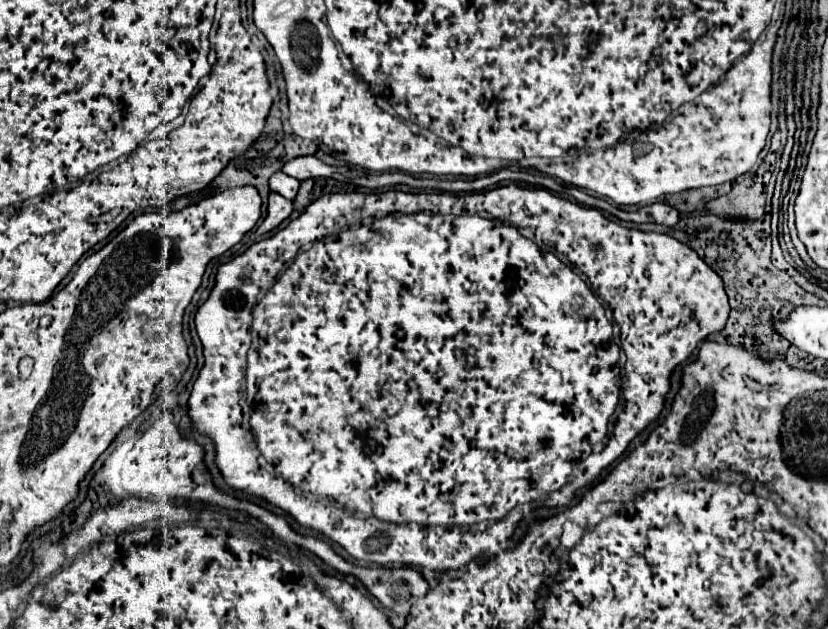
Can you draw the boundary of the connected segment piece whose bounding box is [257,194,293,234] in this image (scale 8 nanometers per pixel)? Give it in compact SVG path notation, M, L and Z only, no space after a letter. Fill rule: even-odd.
M271 194L269 196L269 206L267 206L267 218L261 222L261 226L257 228L257 234L265 234L271 232L273 228L277 228L289 214L293 212L293 202L281 198L279 194Z

